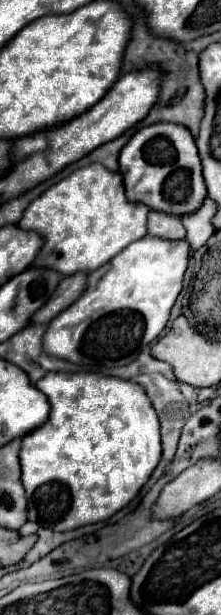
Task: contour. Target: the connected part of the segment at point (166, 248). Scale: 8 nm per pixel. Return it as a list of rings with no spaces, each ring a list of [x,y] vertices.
[[[145,235],[143,239],[123,249],[117,257],[113,257],[101,269],[93,271],[87,277],[87,289],[81,293],[81,297],[73,305],[69,305],[65,311],[61,311],[47,325],[47,331],[43,337],[45,353],[49,353],[49,357],[57,357],[73,365],[79,365],[87,371],[99,371],[101,367],[121,367],[135,361],[137,355],[165,329],[169,321],[171,307],[183,287],[187,255],[191,251],[189,245],[185,243],[187,243],[185,239],[161,241],[157,237]]]

